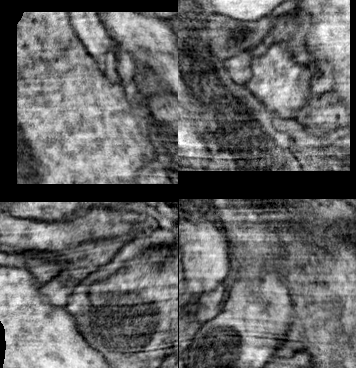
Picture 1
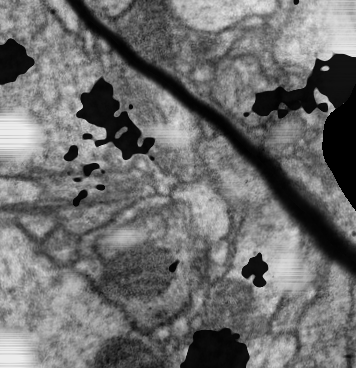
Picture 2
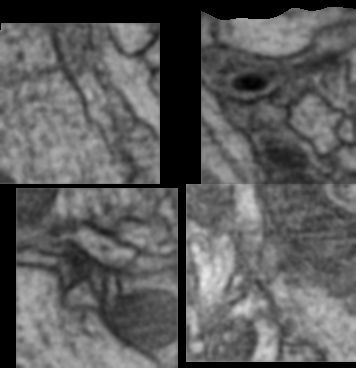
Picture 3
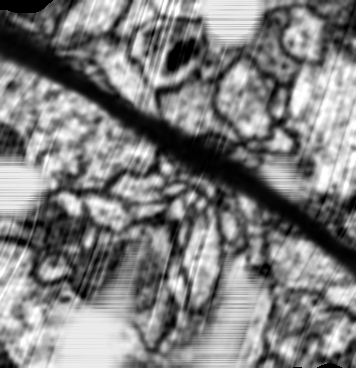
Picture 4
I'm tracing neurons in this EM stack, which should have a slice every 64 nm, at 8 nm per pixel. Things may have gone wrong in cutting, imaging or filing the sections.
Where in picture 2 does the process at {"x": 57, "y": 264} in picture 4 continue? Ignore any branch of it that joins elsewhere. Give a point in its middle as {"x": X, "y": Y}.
{"x": 62, "y": 245}

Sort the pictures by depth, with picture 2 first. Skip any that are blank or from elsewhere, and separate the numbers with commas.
2, 1, 3, 4

